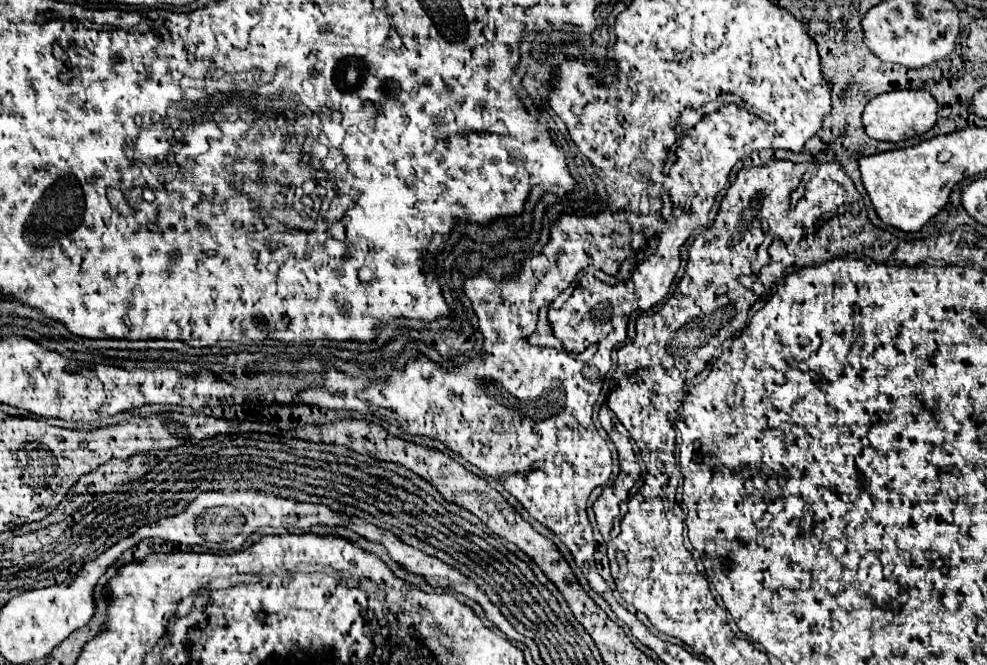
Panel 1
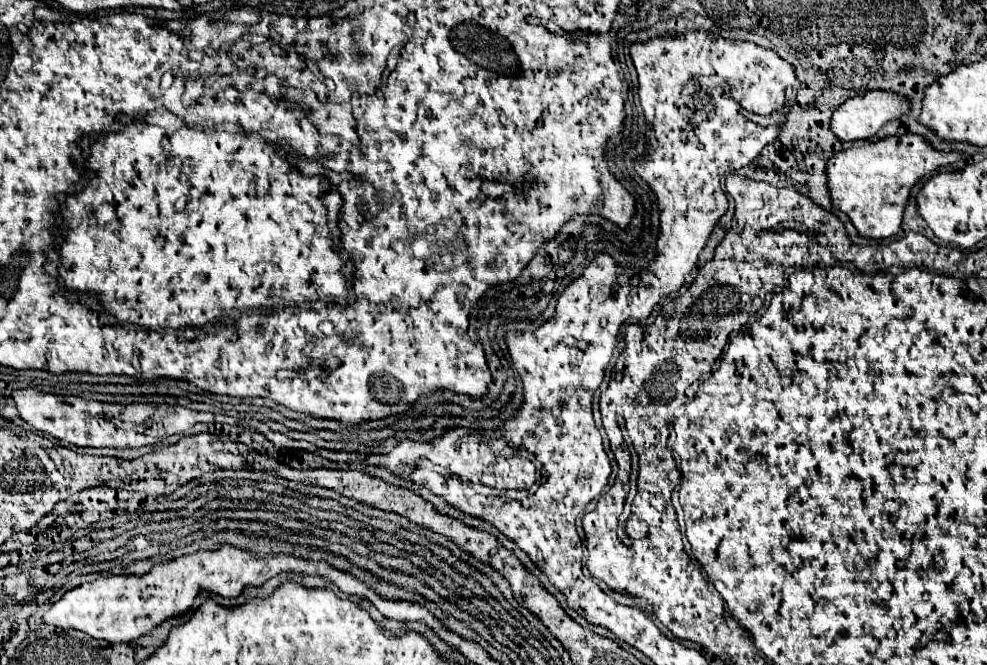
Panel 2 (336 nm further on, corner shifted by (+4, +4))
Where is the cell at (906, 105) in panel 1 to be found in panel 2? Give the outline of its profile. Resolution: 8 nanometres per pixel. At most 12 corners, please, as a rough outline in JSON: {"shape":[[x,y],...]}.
{"shape":[[868,91],[834,109],[840,141],[872,137],[910,111],[908,99]]}

